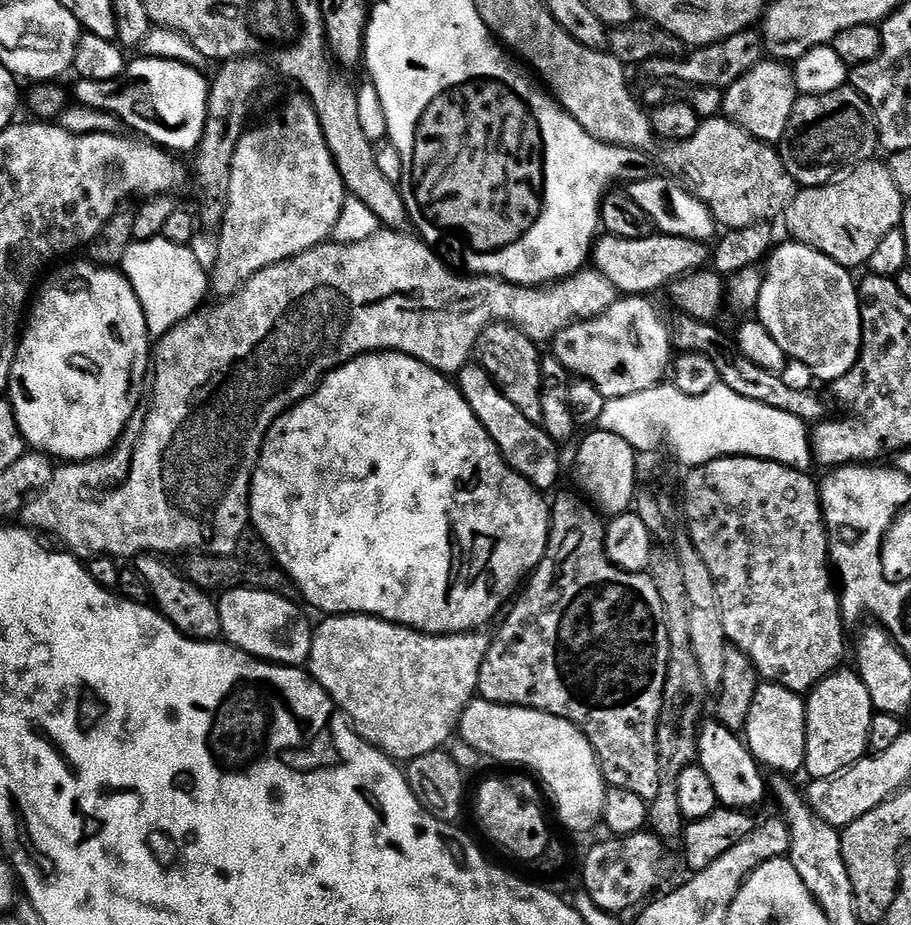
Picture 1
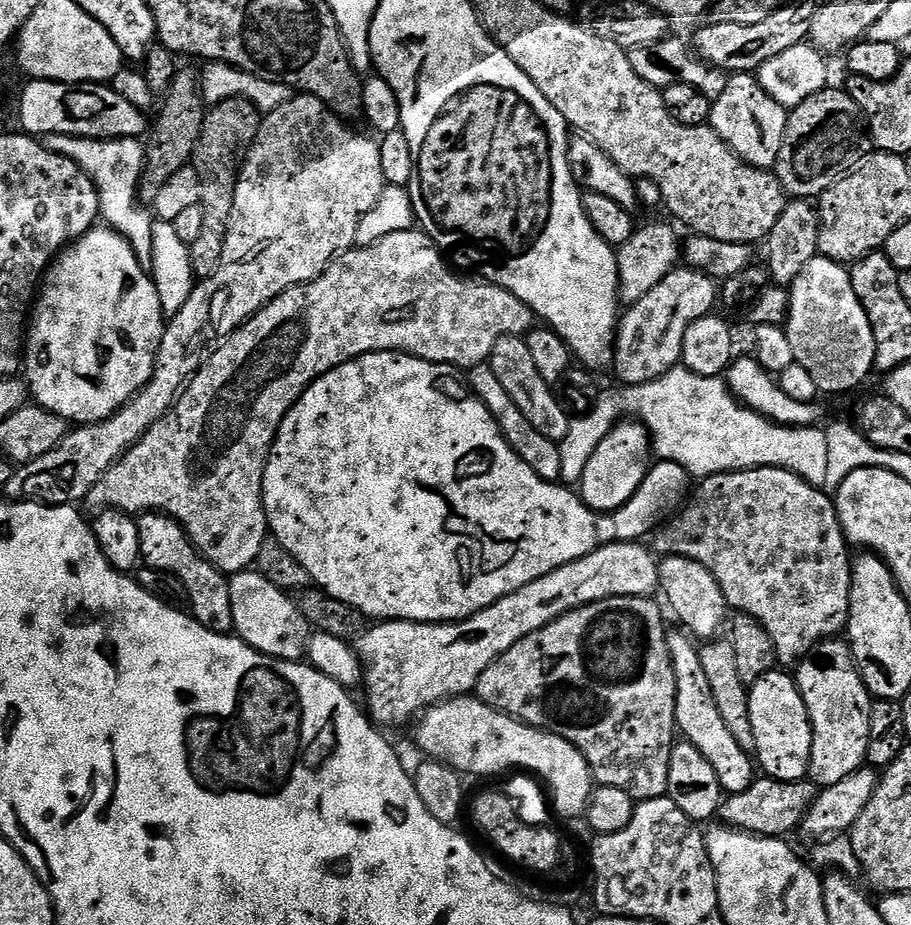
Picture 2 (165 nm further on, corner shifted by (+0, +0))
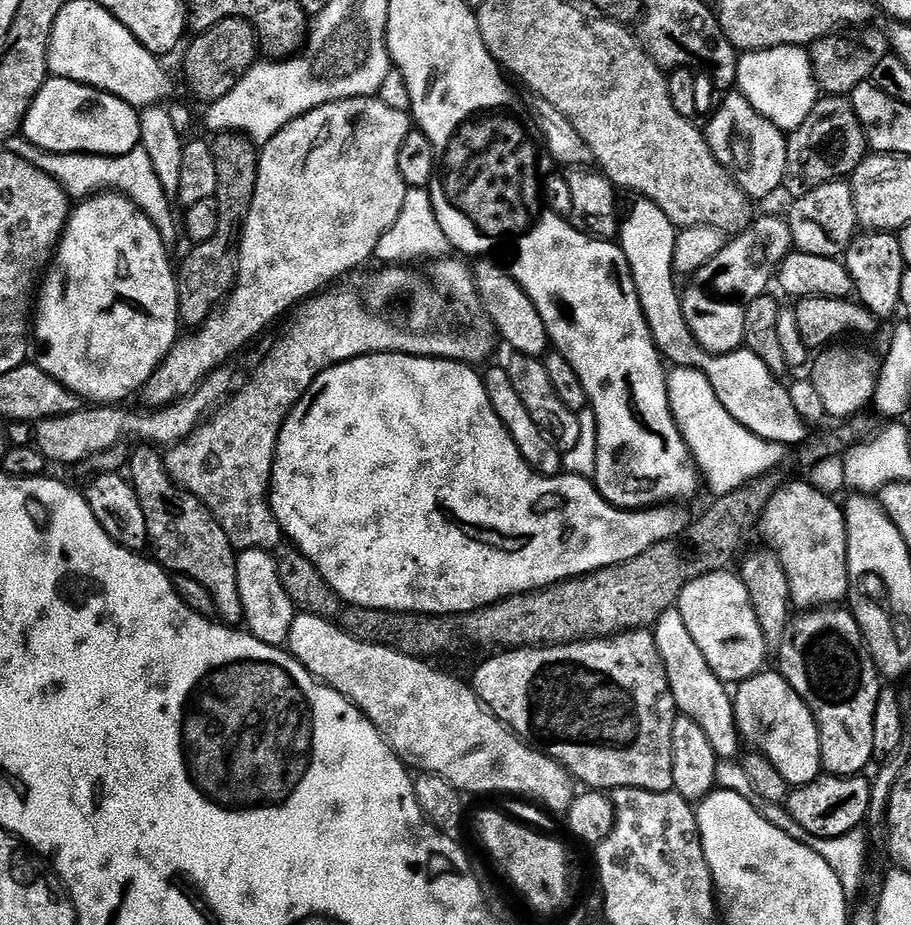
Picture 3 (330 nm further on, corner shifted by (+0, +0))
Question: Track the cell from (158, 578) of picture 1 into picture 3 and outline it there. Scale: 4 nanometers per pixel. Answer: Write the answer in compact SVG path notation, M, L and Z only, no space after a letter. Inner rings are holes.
M144 442L136 448L126 460L126 472L130 477L133 490L136 491L138 502L142 506L142 514L146 516L146 530L148 531L148 543L151 555L157 564L169 573L181 572L189 576L196 584L201 584L208 591L212 604L216 607L215 615L219 623L225 626L240 626L244 624L244 611L242 610L242 598L238 594L238 574L236 573L237 549L233 548L222 526L212 517L212 512L194 494L190 494L185 488L180 487L168 474L166 460L160 456L153 445Z

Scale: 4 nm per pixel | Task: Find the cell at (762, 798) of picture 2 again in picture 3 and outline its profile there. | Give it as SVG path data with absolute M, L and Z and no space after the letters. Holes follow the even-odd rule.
M821 774L814 782L793 787L786 797L788 814L812 838L838 836L859 829L872 804L872 788L866 777Z

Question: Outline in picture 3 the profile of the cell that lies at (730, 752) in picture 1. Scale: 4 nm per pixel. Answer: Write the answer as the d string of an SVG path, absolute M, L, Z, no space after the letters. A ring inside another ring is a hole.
M676 606L662 612L652 626L652 633L659 656L666 666L667 681L670 682L677 711L696 722L714 746L716 754L723 755L724 748L732 748L740 742L735 722L735 703L731 693L727 692L727 685L709 668L700 648L688 633Z

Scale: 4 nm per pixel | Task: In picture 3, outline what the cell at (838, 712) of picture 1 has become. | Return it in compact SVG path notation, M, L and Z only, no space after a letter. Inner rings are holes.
M825 606L805 616L808 616L805 620L798 621L796 625L793 623L785 630L778 649L778 671L816 717L816 725L820 728L823 771L834 776L861 775L865 771L864 767L874 760L874 706L877 691L882 684L881 677L868 649L864 647L864 636L860 633L858 622L847 607Z

